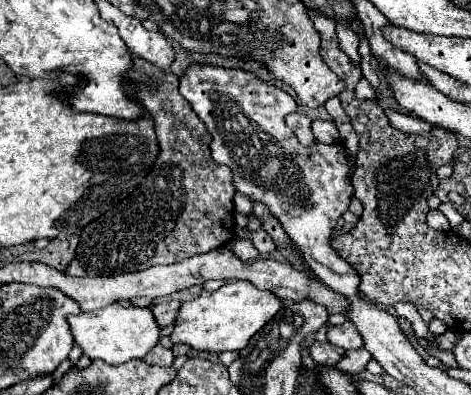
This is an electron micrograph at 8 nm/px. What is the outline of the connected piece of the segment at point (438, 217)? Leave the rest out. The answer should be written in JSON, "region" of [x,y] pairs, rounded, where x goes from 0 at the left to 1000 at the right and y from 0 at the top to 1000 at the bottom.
{"region":[[[919,529],[919,534],[907,544],[907,570],[919,575],[919,580],[928,580],[928,585],[953,585],[953,580],[958,580],[949,549],[945,549],[941,539],[932,539],[928,529]]]}

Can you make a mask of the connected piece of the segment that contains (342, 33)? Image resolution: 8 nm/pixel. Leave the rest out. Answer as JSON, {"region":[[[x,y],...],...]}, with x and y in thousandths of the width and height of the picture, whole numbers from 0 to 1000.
{"region":[[[732,53],[715,58],[711,78],[715,78],[720,119],[724,119],[737,139],[745,139],[745,149],[762,165],[762,159],[766,159],[766,139],[758,134],[758,119],[762,119],[762,94],[758,94],[758,84],[754,84],[754,78],[732,58]]]}

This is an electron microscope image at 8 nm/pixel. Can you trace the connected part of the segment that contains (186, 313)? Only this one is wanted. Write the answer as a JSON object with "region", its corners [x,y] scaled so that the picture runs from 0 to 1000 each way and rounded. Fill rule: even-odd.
{"region":[[[490,711],[444,742],[431,737],[418,757],[384,767],[372,813],[367,843],[359,848],[367,873],[393,868],[414,889],[512,889],[524,878],[524,863],[597,782],[597,757],[571,737],[554,737],[529,711]]]}

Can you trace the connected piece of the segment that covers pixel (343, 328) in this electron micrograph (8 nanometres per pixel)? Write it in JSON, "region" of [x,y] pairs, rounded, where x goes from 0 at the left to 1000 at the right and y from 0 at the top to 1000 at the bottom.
{"region":[[[732,813],[728,823],[711,823],[711,828],[703,823],[699,838],[694,838],[694,858],[699,858],[699,868],[728,878],[737,889],[771,878],[771,858],[766,858],[766,848],[758,843],[758,833],[745,813]]]}

